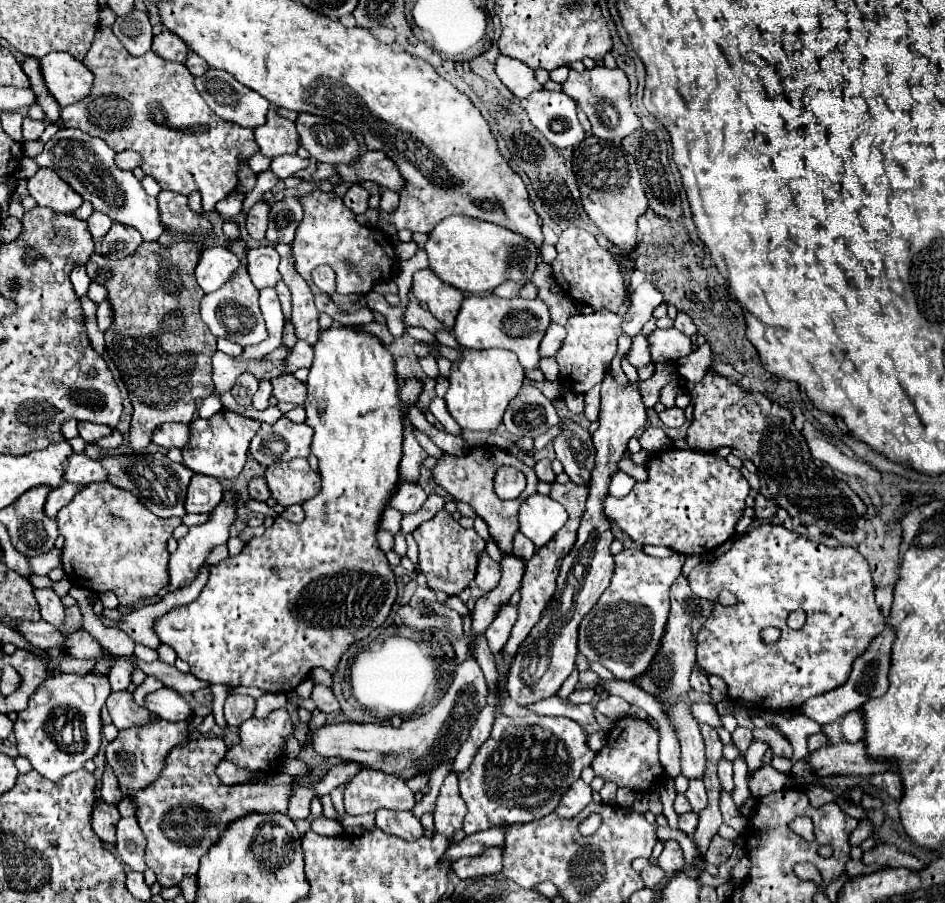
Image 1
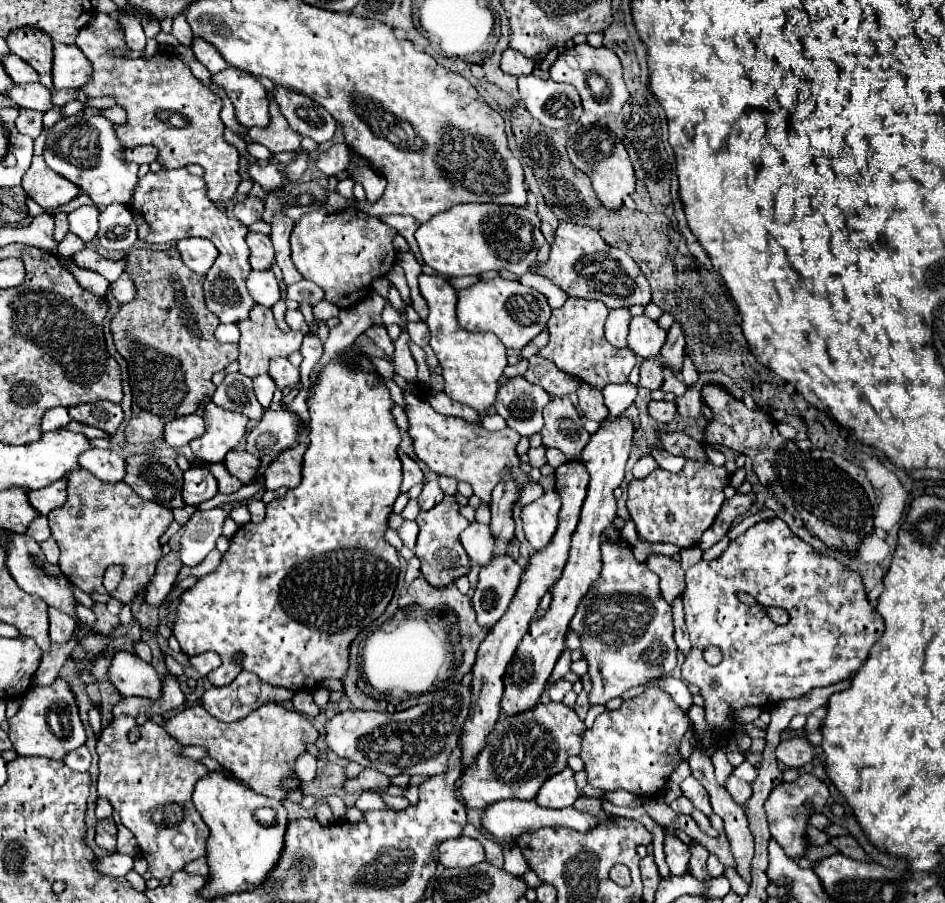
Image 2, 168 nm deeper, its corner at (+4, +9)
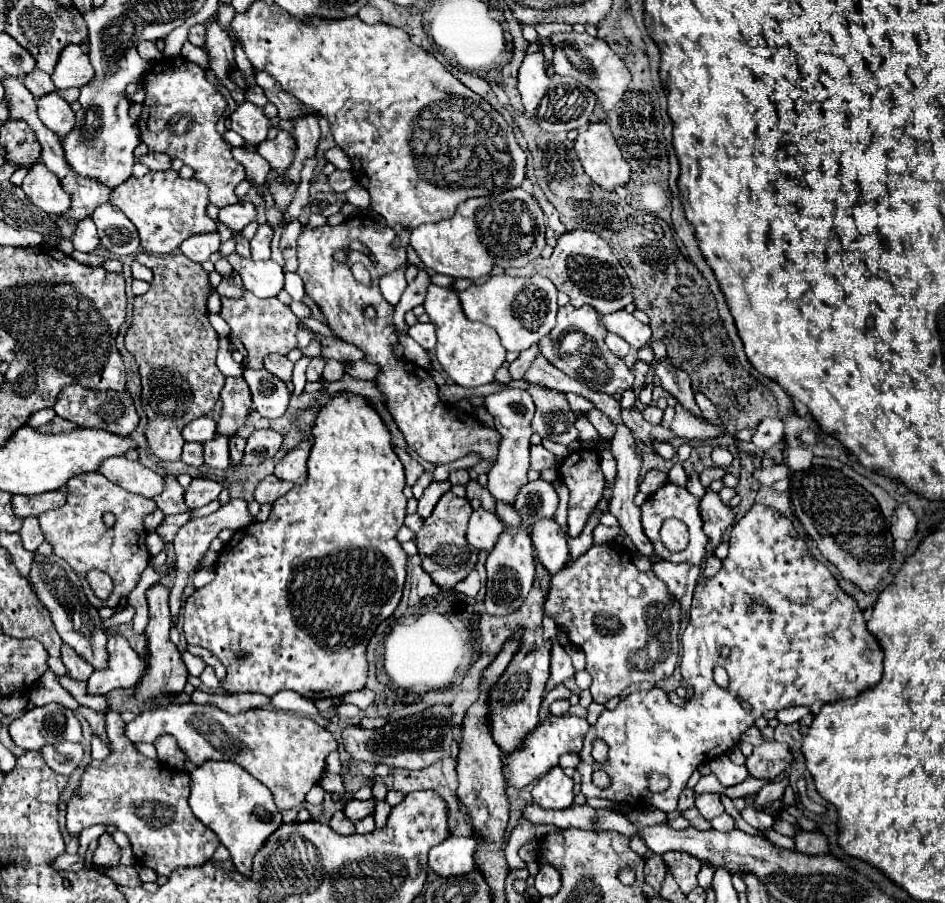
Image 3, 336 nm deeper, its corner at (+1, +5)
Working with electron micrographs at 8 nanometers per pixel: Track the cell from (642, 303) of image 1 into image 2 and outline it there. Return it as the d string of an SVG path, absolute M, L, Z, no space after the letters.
M613 309L613 311L609 311L609 319L605 323L605 337L617 349L627 347L629 319L631 319L631 315L629 315L627 309Z

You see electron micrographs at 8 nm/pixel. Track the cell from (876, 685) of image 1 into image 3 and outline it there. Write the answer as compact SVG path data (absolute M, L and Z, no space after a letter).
M788 707L788 709L778 711L776 717L780 723L796 723L796 721L802 721L802 717L808 713L810 713L808 707Z

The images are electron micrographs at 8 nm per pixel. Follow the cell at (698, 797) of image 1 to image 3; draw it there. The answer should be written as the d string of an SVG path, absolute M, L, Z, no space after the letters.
M702 793L702 795L696 795L696 807L700 811L700 815L708 821L712 821L716 815L724 813L724 805L720 801L720 795L716 793Z

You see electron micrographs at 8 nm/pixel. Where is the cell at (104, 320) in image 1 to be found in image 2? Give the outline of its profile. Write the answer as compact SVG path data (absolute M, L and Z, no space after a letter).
M123 271L123 275L111 285L113 297L123 305L129 303L131 299L135 299L135 283L131 281L131 275L127 271Z

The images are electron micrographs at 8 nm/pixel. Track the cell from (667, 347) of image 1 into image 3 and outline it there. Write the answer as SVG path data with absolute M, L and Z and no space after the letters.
M616 311L610 315L602 315L602 325L610 331L620 335L626 343L632 345L634 351L638 351L640 347L648 345L652 339L652 331L648 325L640 323L634 315L626 313L626 311Z

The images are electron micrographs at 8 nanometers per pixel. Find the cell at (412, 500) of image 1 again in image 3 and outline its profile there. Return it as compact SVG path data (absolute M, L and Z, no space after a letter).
M394 449L394 451L396 451L396 455L400 457L400 461L402 461L402 465L404 465L406 485L408 485L408 487L414 487L414 483L418 481L418 477L424 473L424 467L422 467L418 461L414 461L404 449Z

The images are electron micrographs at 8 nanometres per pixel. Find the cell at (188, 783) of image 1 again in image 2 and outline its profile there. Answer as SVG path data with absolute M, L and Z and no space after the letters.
M121 715L113 717L103 729L97 741L97 793L113 805L121 823L133 831L141 847L141 855L149 863L149 873L155 879L165 879L183 869L189 861L207 855L207 825L191 801L193 787L207 775L207 767L199 761L181 757L183 745L179 745L153 721L147 721L141 729L139 741L131 743L127 733L133 727L135 719Z

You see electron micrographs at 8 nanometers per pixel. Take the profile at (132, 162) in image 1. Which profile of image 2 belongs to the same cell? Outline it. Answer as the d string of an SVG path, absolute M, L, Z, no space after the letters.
M147 145L147 147L135 147L135 149L127 149L125 151L125 159L131 161L131 163L153 163L157 159L157 151L155 147Z

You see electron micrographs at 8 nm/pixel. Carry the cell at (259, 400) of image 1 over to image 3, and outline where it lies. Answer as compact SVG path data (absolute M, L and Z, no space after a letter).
M244 369L244 379L250 385L254 409L262 417L276 419L286 413L286 407L290 401L286 383L282 383L278 377L270 375L266 369L262 369L262 371Z

